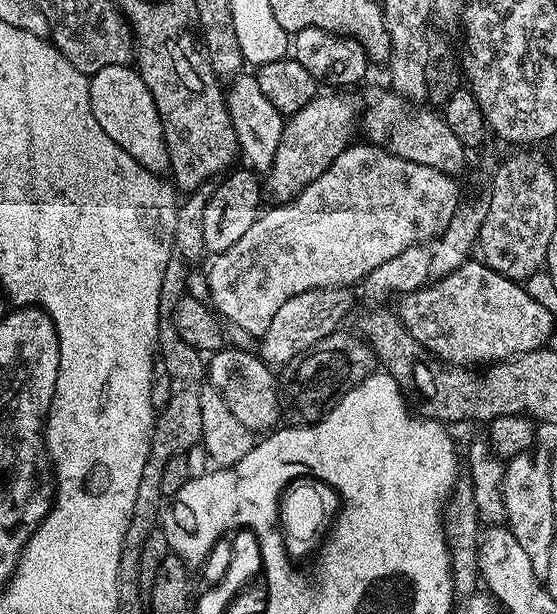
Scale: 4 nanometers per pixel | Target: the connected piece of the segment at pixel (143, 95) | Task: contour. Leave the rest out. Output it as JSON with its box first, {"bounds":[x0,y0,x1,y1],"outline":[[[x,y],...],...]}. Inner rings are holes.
{"bounds":[89,65,170,173],"outline":[[[105,65],[105,69],[97,69],[95,75],[89,79],[89,105],[93,109],[93,117],[133,157],[133,161],[140,163],[145,169],[156,173],[163,173],[170,168],[169,149],[165,145],[165,133],[161,129],[161,117],[157,113],[157,105],[153,101],[153,93],[149,93],[149,85],[140,77],[138,70],[131,65]]]}

